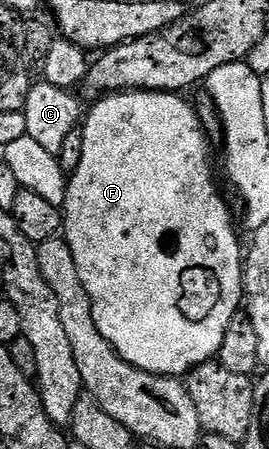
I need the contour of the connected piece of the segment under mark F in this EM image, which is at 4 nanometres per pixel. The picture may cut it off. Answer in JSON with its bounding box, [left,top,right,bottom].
[64,91,244,377]

